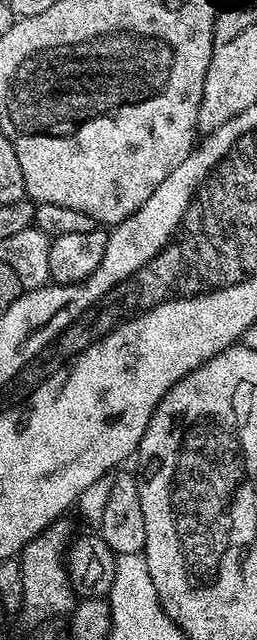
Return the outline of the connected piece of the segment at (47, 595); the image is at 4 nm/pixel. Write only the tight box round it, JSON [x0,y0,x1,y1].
[17,518,77,620]

